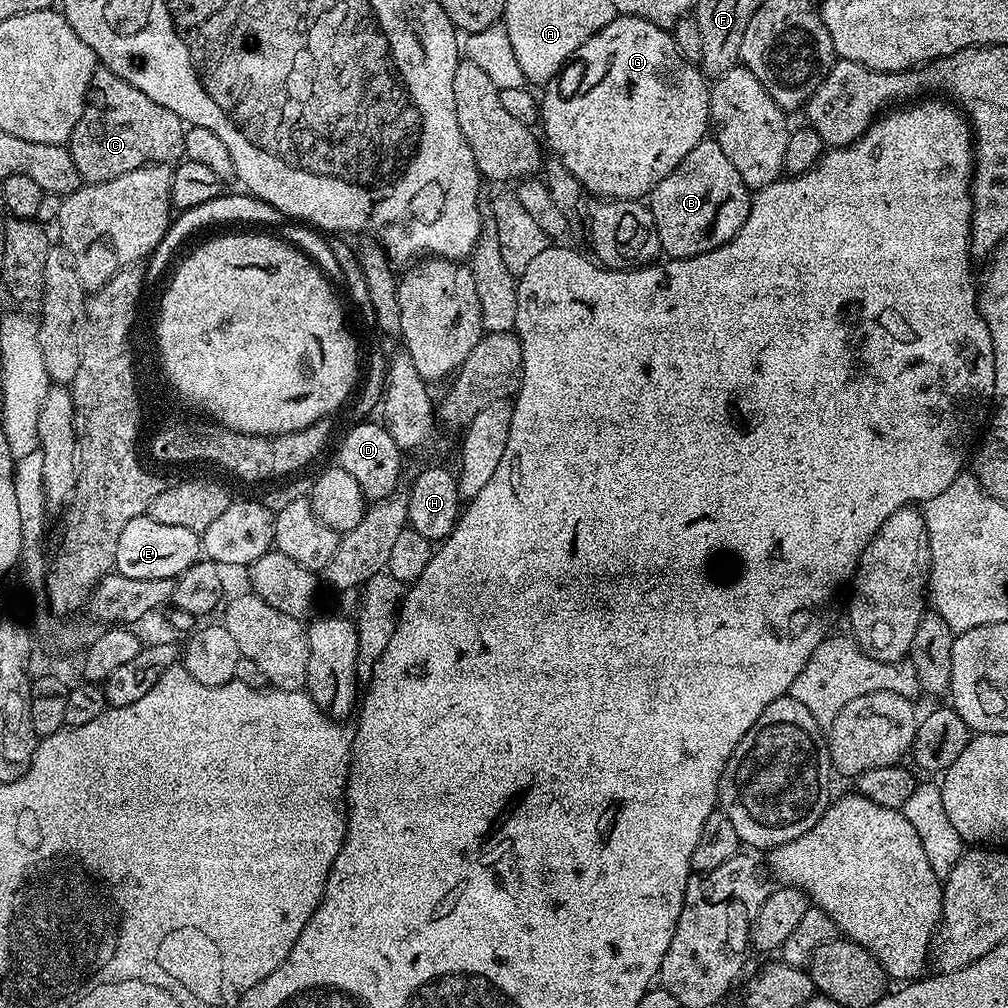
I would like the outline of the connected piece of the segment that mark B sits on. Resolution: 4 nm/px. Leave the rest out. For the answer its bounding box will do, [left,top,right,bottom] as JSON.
[650,138,753,260]

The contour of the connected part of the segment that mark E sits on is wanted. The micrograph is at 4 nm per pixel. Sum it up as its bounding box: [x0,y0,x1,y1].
[115,514,202,578]

